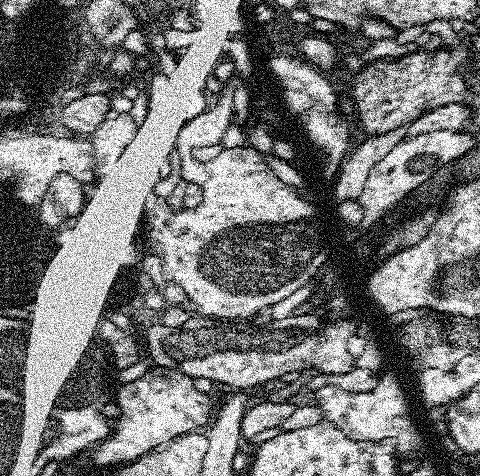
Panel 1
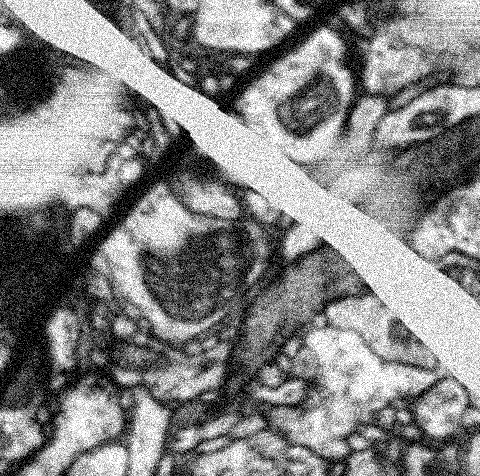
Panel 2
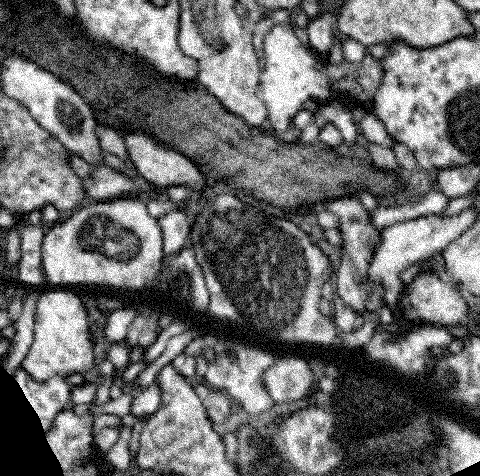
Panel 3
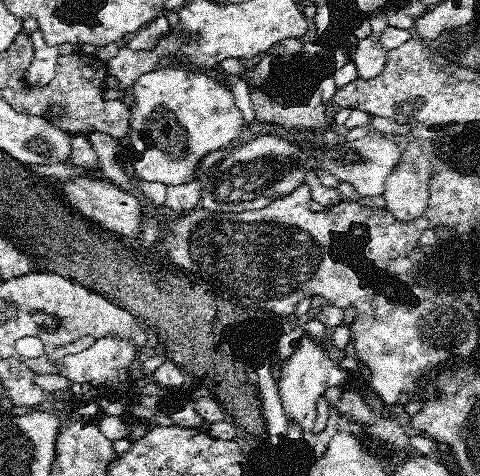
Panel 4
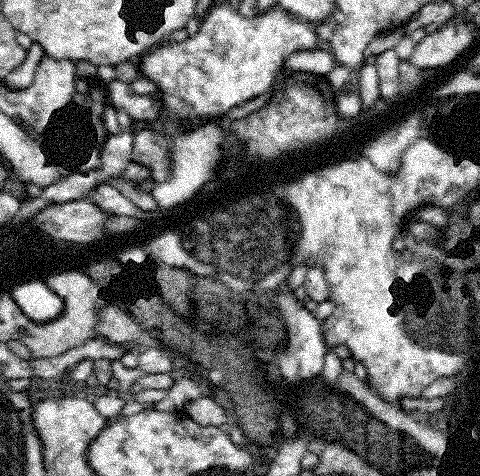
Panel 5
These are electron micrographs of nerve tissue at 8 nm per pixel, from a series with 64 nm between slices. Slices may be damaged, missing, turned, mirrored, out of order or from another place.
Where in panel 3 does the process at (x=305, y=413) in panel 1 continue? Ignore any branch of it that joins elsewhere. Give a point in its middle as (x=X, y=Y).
(x=374, y=130)

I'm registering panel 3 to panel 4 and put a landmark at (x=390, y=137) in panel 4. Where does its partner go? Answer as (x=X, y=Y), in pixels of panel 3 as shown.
(x=222, y=392)

